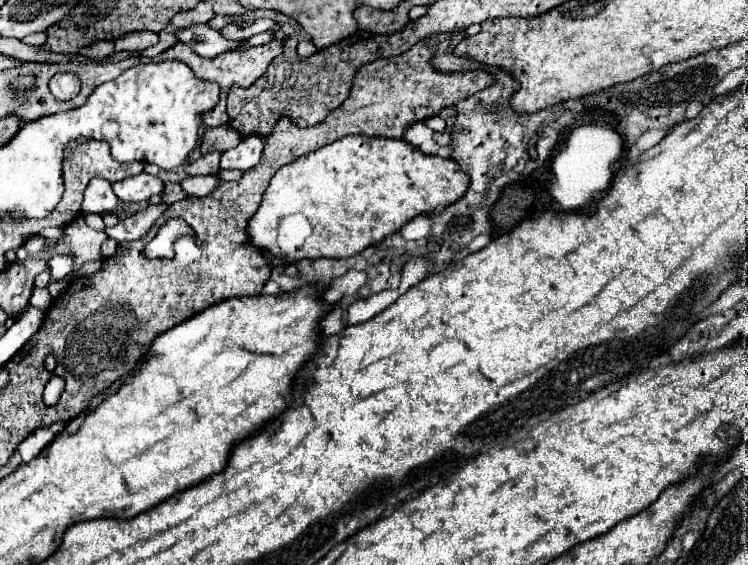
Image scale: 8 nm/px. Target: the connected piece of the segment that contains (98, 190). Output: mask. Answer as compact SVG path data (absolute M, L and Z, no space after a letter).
M95 177L89 181L87 189L85 189L85 199L83 199L83 207L81 211L83 213L111 213L119 207L121 201L117 201L117 195L113 193L111 189L111 183L101 179L101 177Z

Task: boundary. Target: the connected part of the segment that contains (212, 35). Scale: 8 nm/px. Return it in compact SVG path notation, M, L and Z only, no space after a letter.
M199 23L199 25L191 25L187 29L179 29L179 31L175 31L175 35L179 41L187 43L197 55L207 57L207 59L213 59L227 51L235 51L247 43L247 39L243 39L243 41L227 39L219 29L213 29L209 23Z

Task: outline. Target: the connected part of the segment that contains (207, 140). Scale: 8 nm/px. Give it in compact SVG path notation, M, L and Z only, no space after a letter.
M221 125L221 127L213 127L207 129L203 133L203 141L201 141L201 153L211 153L211 151L227 151L231 147L235 147L243 137L239 133L235 133L235 129L231 129L231 125Z

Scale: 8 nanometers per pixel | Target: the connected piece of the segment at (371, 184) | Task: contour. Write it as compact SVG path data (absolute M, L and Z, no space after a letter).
M351 135L351 137L345 137L337 143L329 143L317 151L309 153L309 155L301 156L299 159L295 159L293 163L289 163L289 169L279 169L265 195L263 195L263 201L257 209L257 213L249 219L251 225L247 223L247 235L249 235L249 241L253 247L261 249L263 253L269 253L273 259L285 259L287 263L295 263L299 259L317 259L317 257L351 257L351 255L357 255L359 251L363 251L365 247L381 241L383 237L399 231L407 221L411 221L415 215L419 213L431 213L435 211L437 207L445 207L453 201L457 201L469 187L469 177L461 171L461 167L457 163L453 163L451 159L441 159L441 157L431 157L431 155L423 155L419 151L415 151L409 143L405 143L403 139L385 139L385 137L363 137L363 135Z

